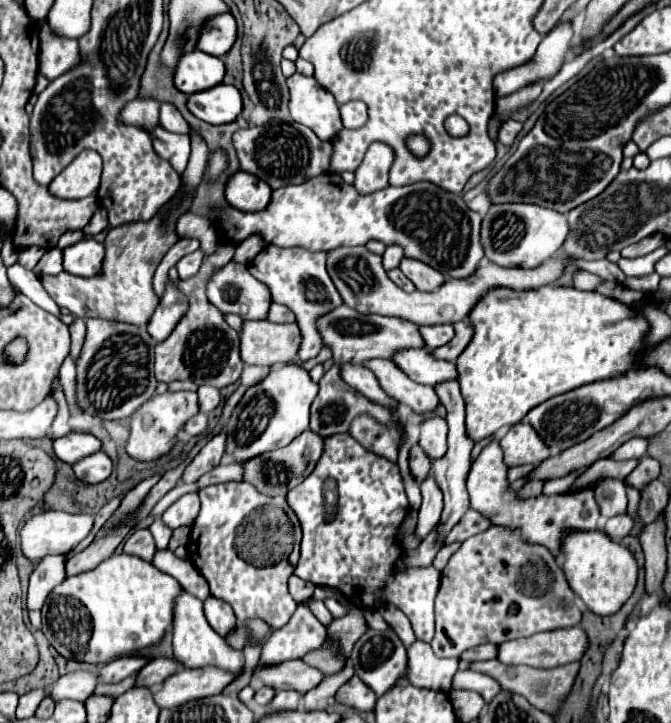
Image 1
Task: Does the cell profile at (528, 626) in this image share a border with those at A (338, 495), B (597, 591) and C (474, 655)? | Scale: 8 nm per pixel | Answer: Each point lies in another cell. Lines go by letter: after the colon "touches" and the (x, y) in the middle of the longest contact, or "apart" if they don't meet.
A: touches (434, 606)
B: touches (567, 581)
C: touches (477, 645)

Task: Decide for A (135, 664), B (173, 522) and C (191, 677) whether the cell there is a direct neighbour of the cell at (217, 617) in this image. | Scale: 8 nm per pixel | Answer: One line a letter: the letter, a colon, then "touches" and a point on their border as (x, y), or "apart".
A: apart
B: apart
C: apart

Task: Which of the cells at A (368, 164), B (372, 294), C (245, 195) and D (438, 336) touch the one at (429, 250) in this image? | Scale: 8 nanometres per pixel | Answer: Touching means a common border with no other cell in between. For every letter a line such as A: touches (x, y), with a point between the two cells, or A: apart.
A: touches (367, 193)
B: touches (346, 246)
C: touches (253, 211)
D: apart

